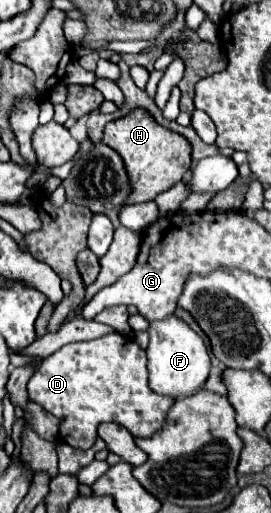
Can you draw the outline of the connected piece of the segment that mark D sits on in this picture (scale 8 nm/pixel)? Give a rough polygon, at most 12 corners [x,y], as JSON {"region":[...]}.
{"region":[[118,332],[44,358],[30,400],[92,448],[102,422],[164,428],[176,402],[148,386]]}

